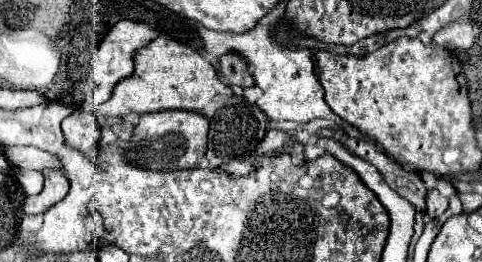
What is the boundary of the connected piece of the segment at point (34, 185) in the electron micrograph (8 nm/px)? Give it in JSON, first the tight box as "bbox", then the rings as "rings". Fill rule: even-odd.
{"bbox":[17,171,43,195],"rings":[[[19,171],[17,181],[21,183],[25,195],[37,195],[43,189],[43,173],[41,171]]]}

